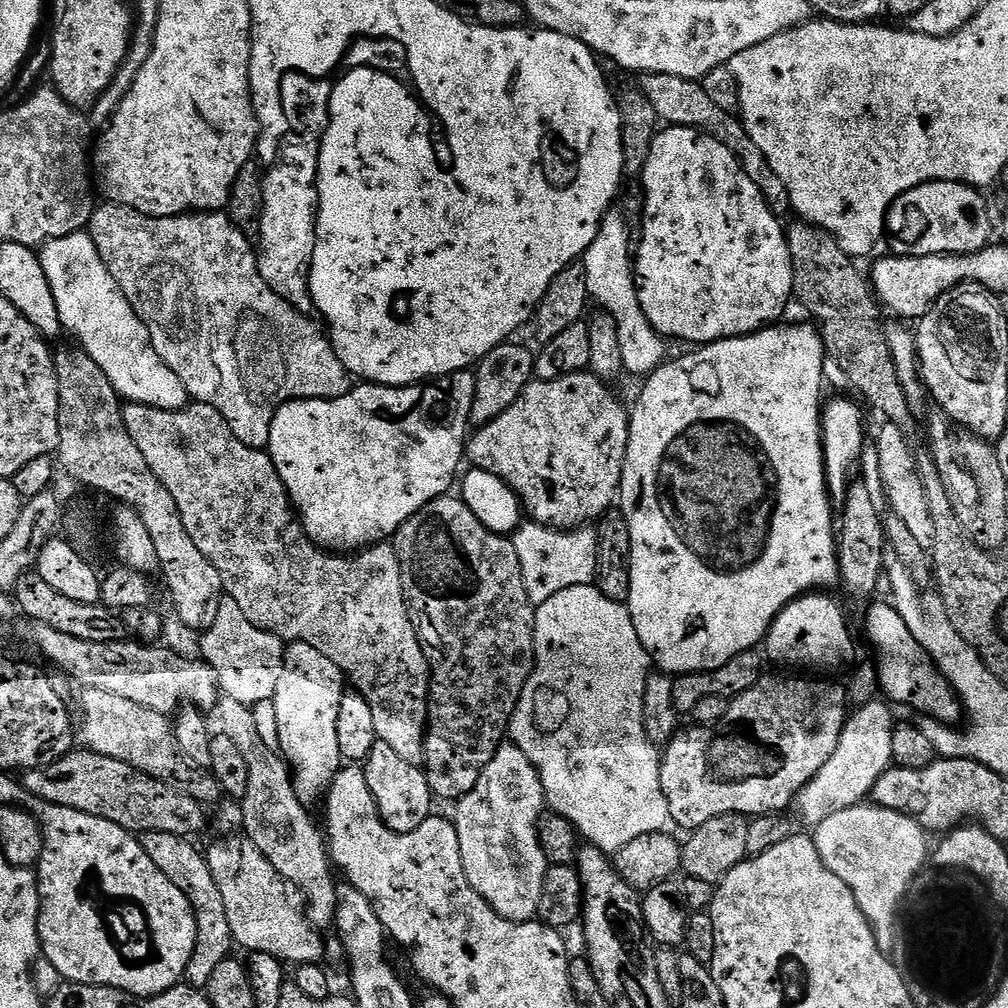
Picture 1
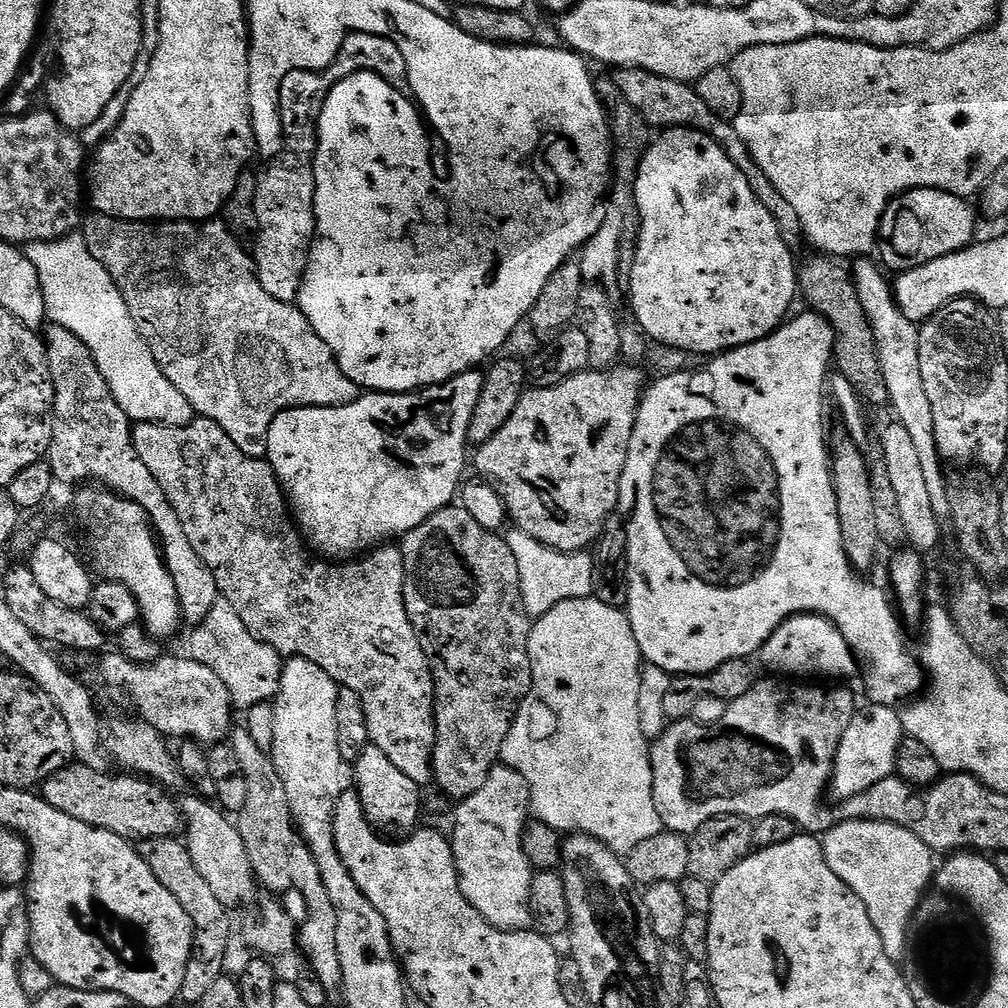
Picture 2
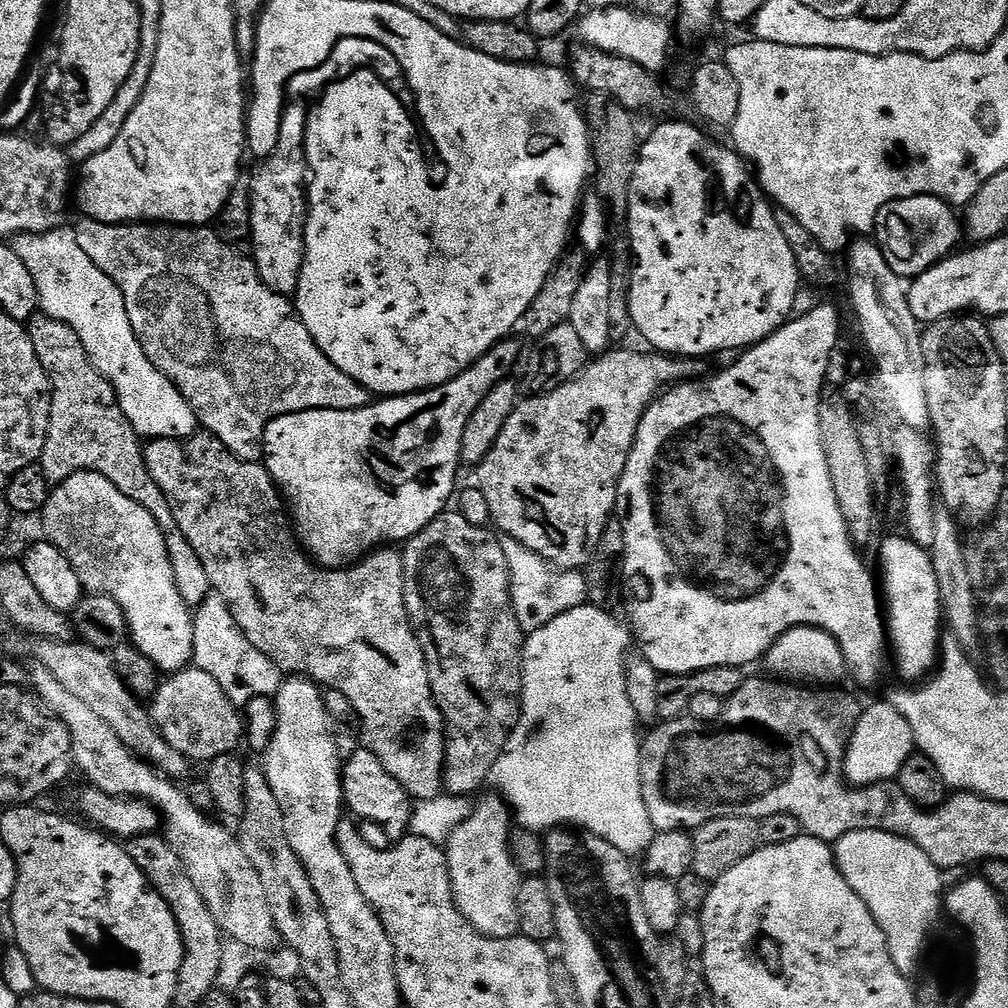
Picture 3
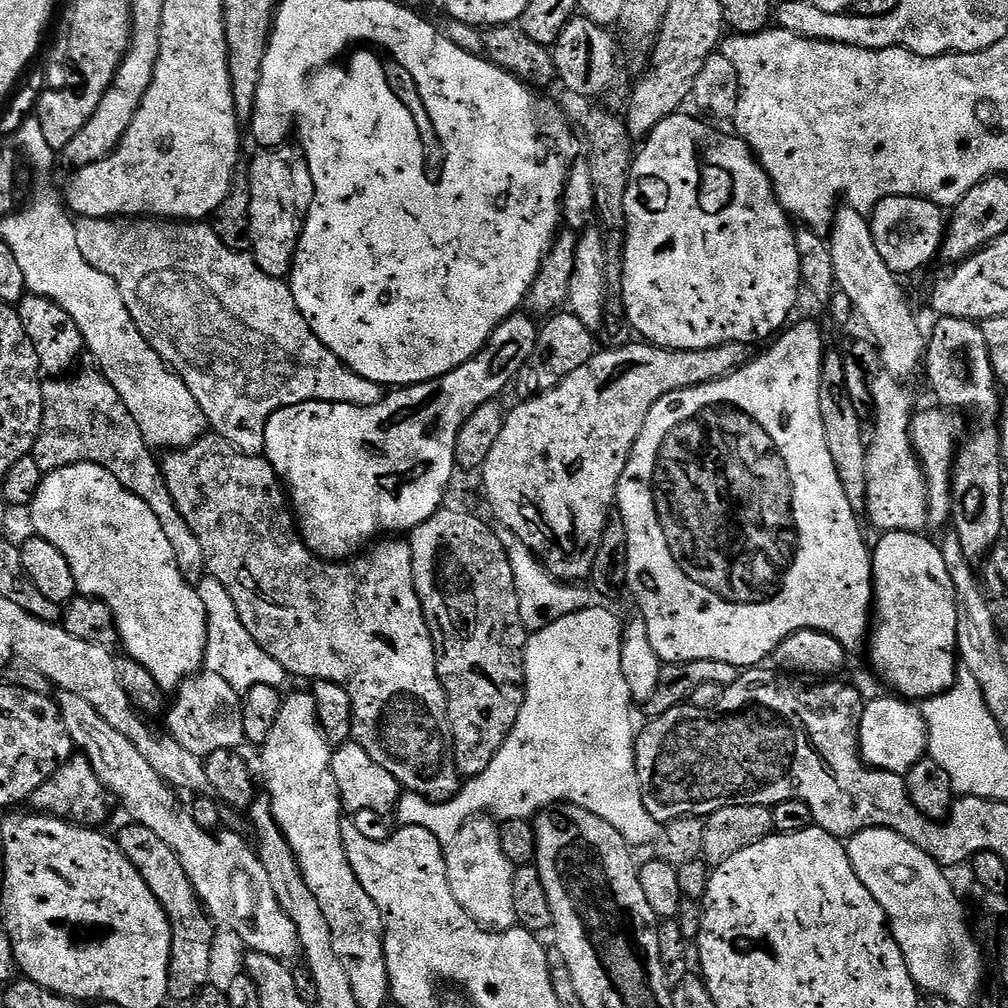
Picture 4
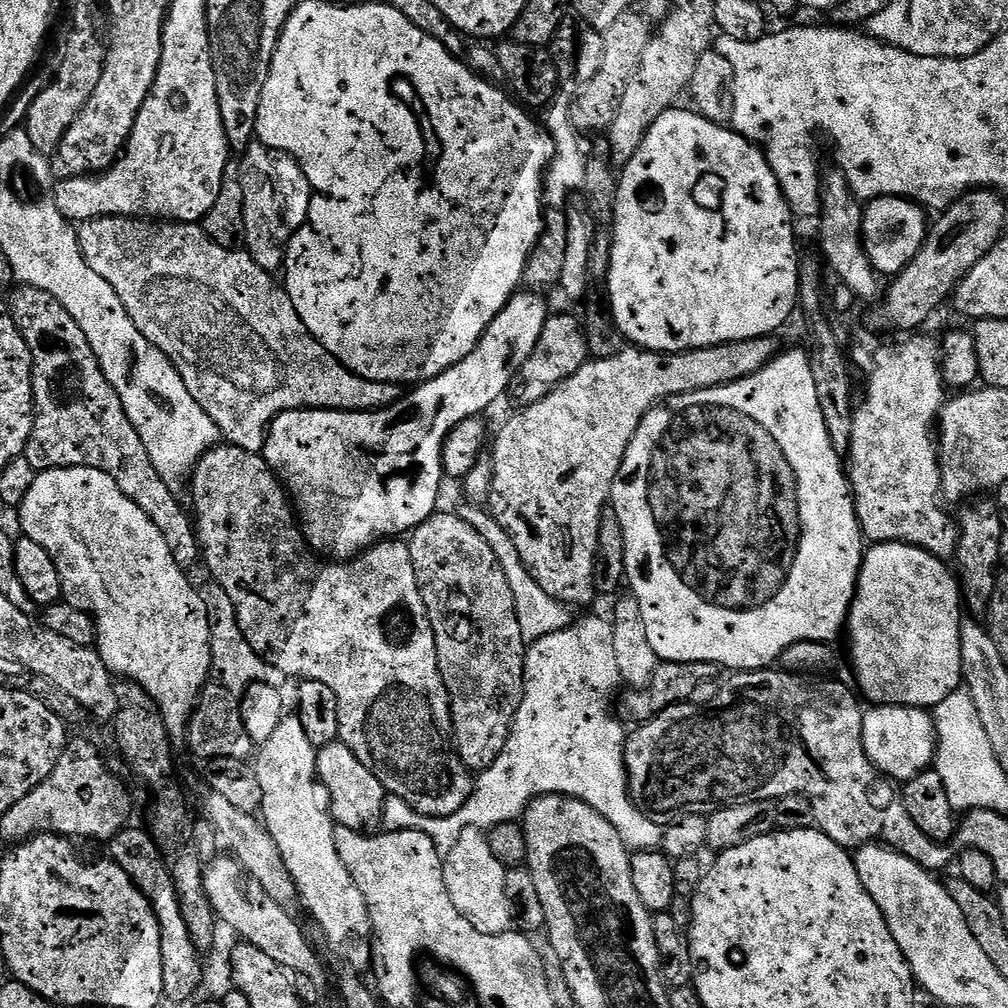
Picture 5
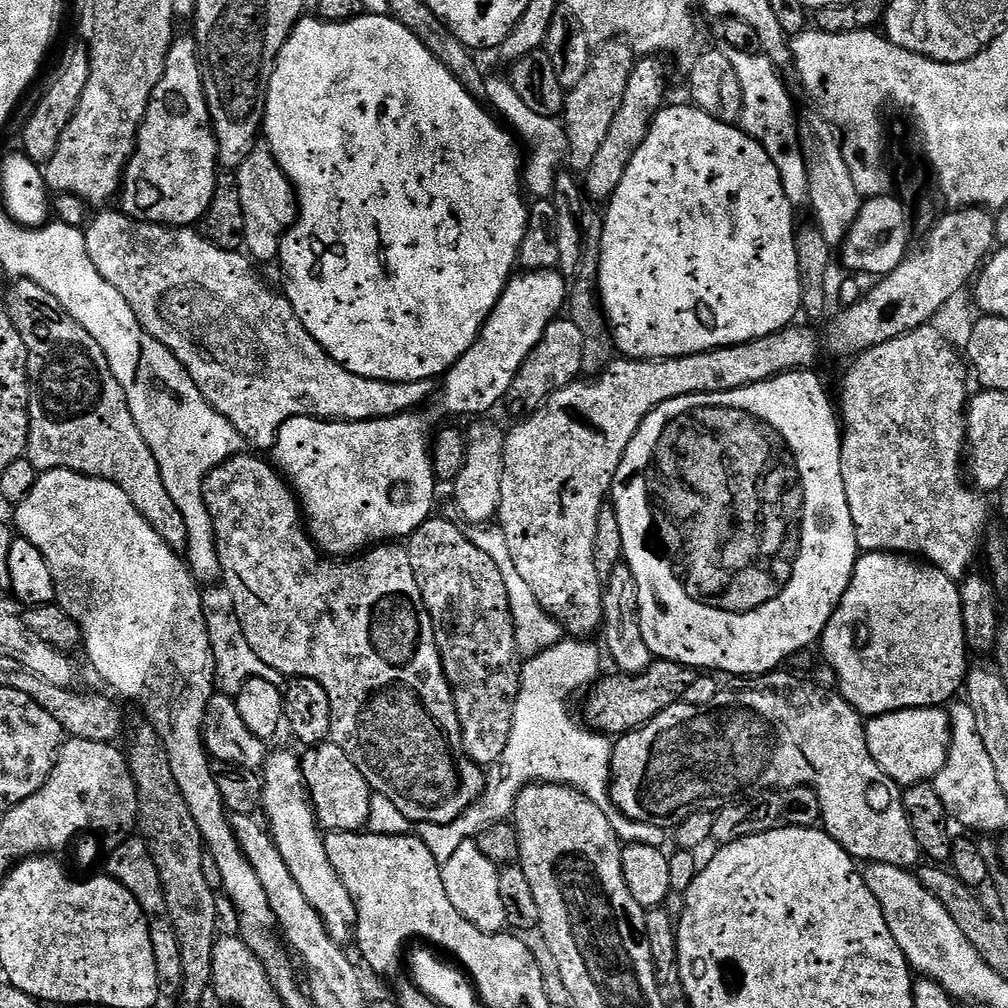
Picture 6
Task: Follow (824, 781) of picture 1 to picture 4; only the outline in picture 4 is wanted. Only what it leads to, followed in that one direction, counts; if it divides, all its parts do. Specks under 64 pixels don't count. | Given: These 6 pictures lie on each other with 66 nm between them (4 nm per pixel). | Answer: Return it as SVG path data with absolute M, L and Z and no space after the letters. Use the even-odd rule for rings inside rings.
M904 698L872 700L860 713L860 755L865 764L881 772L907 774L928 751L928 731L915 703Z

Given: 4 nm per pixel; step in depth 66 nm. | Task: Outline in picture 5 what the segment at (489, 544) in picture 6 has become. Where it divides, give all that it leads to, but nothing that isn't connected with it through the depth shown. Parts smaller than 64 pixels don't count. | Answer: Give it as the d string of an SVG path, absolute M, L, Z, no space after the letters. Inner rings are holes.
M480 506L468 507L472 508L459 509L458 514L467 524L474 526L474 530L478 530L478 534L482 534L482 538L486 538L486 542L490 542L490 546L506 574L506 582L510 582L510 590L514 590L514 610L518 614L518 626L522 628L524 641L541 640L550 634L558 634L558 630L569 628L574 622L573 609L560 600L550 598L550 594L546 594L546 590L542 590L542 586L538 586L538 582L534 582L534 578L526 570L522 558L518 558L518 550L514 546L510 534L506 534L504 527L492 517L491 511Z

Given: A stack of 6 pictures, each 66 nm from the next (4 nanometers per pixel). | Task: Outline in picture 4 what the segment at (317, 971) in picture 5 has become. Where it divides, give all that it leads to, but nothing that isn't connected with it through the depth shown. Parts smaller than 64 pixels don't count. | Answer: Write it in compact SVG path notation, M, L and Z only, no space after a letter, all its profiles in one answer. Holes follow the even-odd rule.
M61 691L59 695L60 713L66 722L66 730L70 734L73 745L94 766L94 774L98 774L98 778L109 793L115 799L117 796L128 807L128 812L132 815L129 817L135 823L154 830L154 834L158 834L162 842L166 842L166 846L170 846L170 850L178 854L182 862L182 870L186 870L198 898L204 903L205 912L212 917L213 921L217 925L225 924L232 931L229 933L235 939L241 940L245 949L249 951L266 954L268 957L285 962L291 961L290 958L295 955L297 957L300 952L298 930L294 930L294 922L290 922L286 910L278 906L278 898L274 898L274 886L270 886L270 878L266 878L266 870L257 858L253 845L249 841L247 844L242 837L232 832L234 830L208 831L198 826L192 817L191 807L187 803L183 804L176 797L179 796L177 789L159 776L154 766L150 766L150 762L142 758L142 754L138 754L138 746L134 746L134 742L130 742L126 734L118 734L118 730L114 730L114 726L110 726L110 722L106 722L106 718L102 718L102 714L98 714L98 710L94 710L94 706L86 702L86 698L65 691Z

